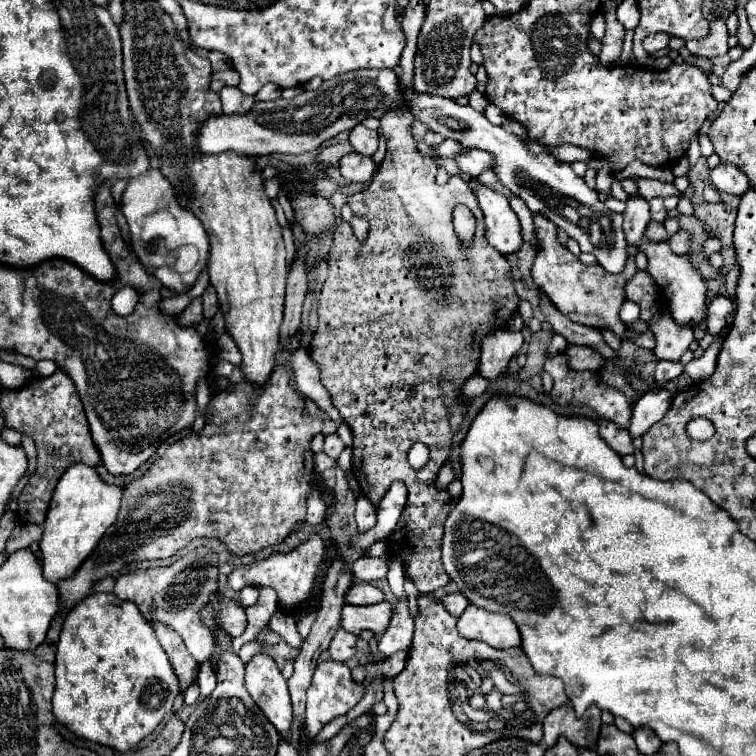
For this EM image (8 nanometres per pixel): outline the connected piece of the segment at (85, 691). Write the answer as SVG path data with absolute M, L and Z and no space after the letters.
M92 593L68 613L56 645L56 687L52 711L72 733L126 753L162 723L166 713L172 711L178 693L180 685L170 659L160 647L152 623L136 611L136 603L116 599L112 593Z

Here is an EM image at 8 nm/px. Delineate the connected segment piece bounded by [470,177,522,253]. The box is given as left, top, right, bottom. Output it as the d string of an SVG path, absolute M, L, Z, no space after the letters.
M472 177L470 183L476 183L474 195L484 213L488 243L500 253L514 253L522 245L522 237L518 219L510 209L508 199L502 193L496 193L494 189L482 185L476 177Z

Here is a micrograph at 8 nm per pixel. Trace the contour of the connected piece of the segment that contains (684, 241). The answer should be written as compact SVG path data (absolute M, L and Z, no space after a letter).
M679 230L669 239L668 244L675 254L686 254L690 249L689 233L685 230Z

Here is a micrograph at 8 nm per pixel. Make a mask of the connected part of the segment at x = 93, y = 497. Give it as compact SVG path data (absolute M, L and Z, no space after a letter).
M74 463L70 469L66 469L50 501L50 509L44 521L44 535L40 539L40 551L44 557L42 569L52 583L58 583L60 579L72 575L72 571L76 571L76 567L90 555L106 529L116 521L120 499L122 487L106 483L94 467Z

